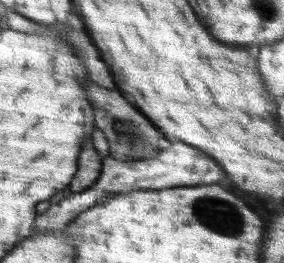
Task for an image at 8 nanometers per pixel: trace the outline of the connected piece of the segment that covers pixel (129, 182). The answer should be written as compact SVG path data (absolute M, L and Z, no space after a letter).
M176 141L172 143L168 149L162 151L162 155L158 153L154 159L146 159L146 161L136 161L136 163L124 163L124 161L112 161L110 157L104 159L102 163L102 173L100 173L100 179L96 181L94 187L82 191L80 195L74 193L66 199L62 199L58 205L52 205L48 209L48 215L42 213L38 217L38 229L34 229L34 233L38 231L44 231L44 229L60 229L64 227L68 221L72 221L74 217L78 216L78 213L87 211L94 208L102 201L113 197L112 191L116 194L124 194L134 191L144 191L144 189L160 189L160 185L164 189L168 187L178 187L178 185L186 186L200 186L210 185L210 183L216 183L218 179L224 177L224 171L206 155L198 155L198 149L182 143L182 141Z

